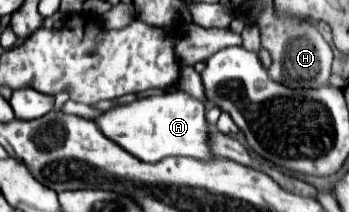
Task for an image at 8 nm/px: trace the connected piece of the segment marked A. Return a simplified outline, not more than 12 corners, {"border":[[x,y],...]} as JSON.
{"border":[[181,90],[95,124],[143,162],[209,160],[205,104]]}

